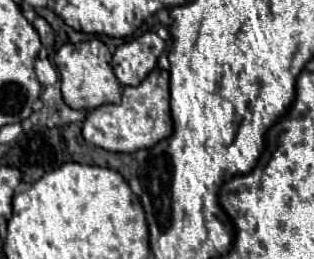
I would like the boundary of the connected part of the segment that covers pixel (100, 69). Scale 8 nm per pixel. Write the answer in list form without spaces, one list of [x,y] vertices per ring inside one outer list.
[[[88,40],[80,44],[64,44],[56,56],[54,64],[60,72],[62,98],[74,110],[94,110],[102,104],[118,104],[122,86],[112,72],[112,54],[100,40]]]

